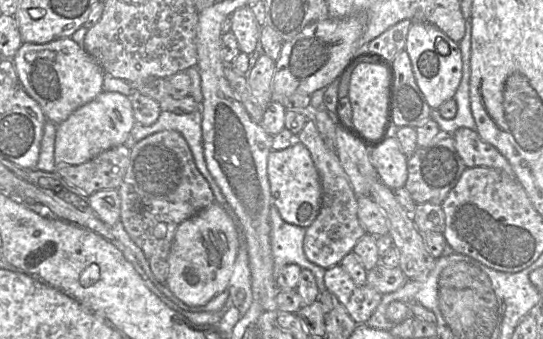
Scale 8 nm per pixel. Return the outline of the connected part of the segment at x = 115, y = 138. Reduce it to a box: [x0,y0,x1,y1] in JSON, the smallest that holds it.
[54,91,136,165]

